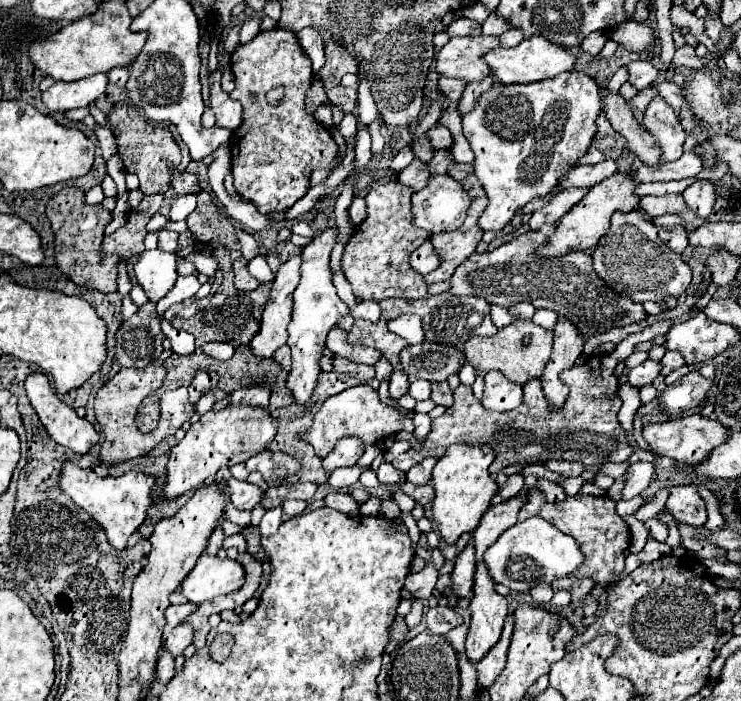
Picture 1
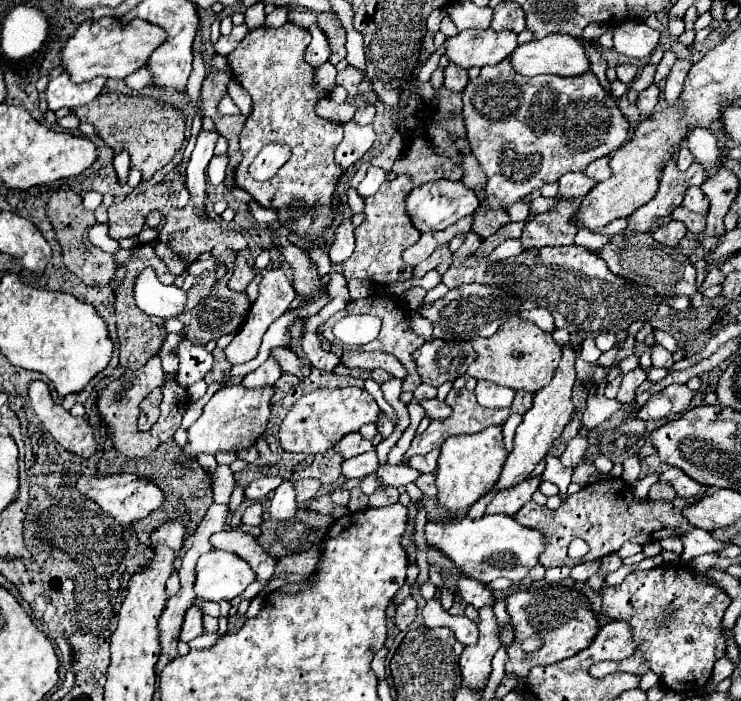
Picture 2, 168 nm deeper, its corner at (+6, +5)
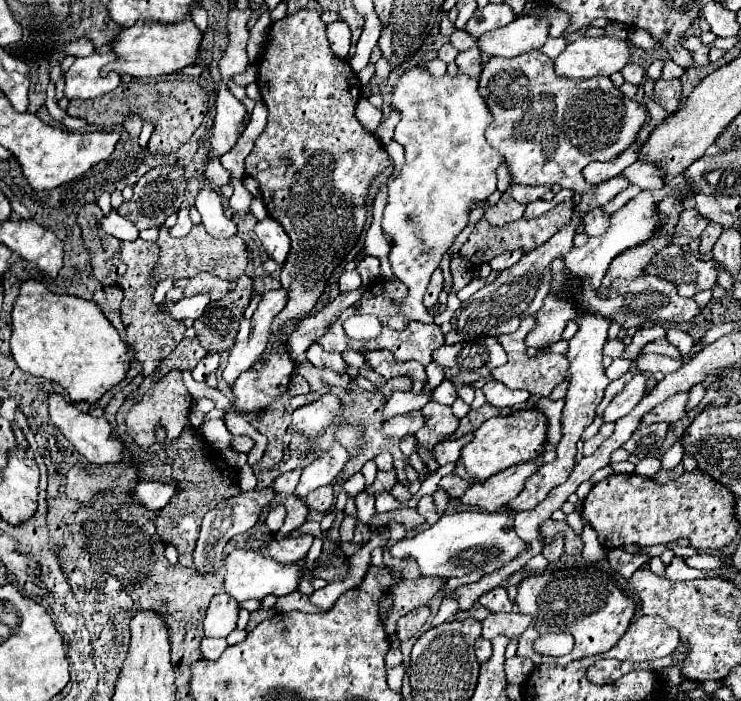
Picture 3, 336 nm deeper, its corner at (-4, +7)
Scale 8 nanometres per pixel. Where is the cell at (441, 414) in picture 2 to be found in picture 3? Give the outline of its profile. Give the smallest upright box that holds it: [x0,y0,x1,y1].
[415,401,459,457]

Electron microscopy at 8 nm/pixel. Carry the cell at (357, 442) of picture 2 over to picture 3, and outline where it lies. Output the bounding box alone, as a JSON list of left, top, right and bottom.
[383,411,425,439]

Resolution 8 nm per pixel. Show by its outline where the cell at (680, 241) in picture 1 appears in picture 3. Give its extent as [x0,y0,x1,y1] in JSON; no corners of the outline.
[673,207,709,245]

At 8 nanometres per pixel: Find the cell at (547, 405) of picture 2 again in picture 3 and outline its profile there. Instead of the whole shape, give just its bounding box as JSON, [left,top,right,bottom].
[459,461,539,511]

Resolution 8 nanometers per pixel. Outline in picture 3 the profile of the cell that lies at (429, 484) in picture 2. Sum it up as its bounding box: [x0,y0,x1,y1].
[439,473,471,497]

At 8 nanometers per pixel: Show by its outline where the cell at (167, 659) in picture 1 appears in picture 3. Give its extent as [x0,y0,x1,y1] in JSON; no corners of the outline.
[195,487,277,575]

